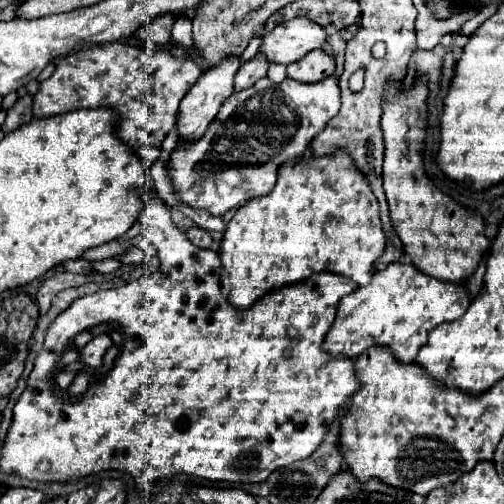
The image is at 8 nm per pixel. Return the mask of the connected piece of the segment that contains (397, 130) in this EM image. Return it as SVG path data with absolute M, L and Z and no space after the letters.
M422 80L408 84L402 84L396 88L396 84L388 84L390 94L384 102L384 114L382 114L382 132L386 142L384 152L384 192L390 204L390 220L394 224L394 230L398 238L404 244L404 252L410 256L412 264L426 272L432 278L438 278L442 282L454 282L460 284L470 278L470 274L476 272L482 256L488 252L490 242L484 234L484 220L482 216L468 216L468 210L458 206L450 196L442 194L424 174L424 160L422 160L422 148L424 148L424 136L426 136L426 98L428 88Z

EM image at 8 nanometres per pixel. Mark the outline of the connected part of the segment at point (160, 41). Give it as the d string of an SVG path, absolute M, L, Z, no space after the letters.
M166 14L166 16L160 16L156 18L154 22L146 24L146 26L140 26L138 28L138 36L148 44L148 46L166 46L170 40L172 40L172 22L174 22L174 16Z

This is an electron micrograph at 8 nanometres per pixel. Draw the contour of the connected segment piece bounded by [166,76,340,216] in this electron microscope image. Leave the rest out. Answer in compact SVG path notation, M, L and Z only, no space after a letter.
M334 76L314 84L302 84L290 78L286 78L282 84L272 84L268 78L258 80L252 88L232 94L232 98L228 98L224 106L220 106L220 112L216 114L200 142L180 142L176 146L170 162L166 164L176 194L188 206L196 210L208 210L212 216L222 216L230 208L238 208L252 198L268 194L276 184L278 168L300 158L310 146L312 138L316 138L316 134L320 134L320 130L328 126L328 120L332 120L338 110L340 88Z

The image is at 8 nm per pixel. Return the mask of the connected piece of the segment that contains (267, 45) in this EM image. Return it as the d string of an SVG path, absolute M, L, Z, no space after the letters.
M294 18L266 32L258 52L270 64L290 64L310 50L320 48L322 42L326 42L326 32L320 26L308 22L308 18Z

